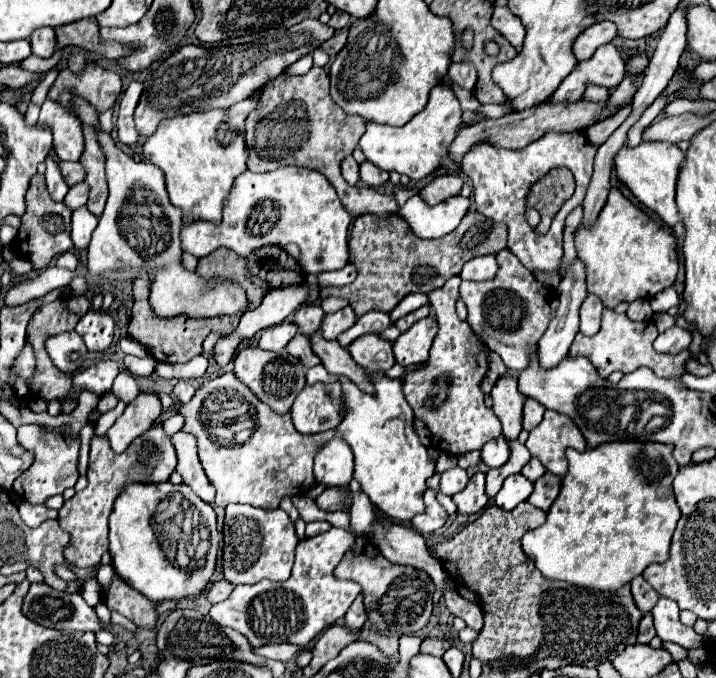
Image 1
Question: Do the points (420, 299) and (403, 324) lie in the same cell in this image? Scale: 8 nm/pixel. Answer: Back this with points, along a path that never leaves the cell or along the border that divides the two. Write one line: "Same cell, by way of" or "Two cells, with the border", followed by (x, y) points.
Two cells, with the border (394, 323), (403, 318), (403, 316), (428, 304)

